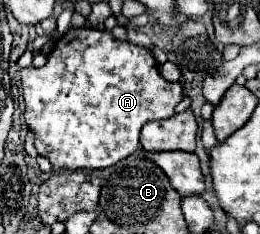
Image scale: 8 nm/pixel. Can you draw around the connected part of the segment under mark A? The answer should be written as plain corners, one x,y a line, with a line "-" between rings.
82,27
82,29
70,29
68,33
64,33
56,43
54,43
54,49
52,53
48,55
48,61
44,67
36,69
36,67
28,67
28,69
22,69
20,71
20,81
22,81
22,95
24,95
24,121
26,125
36,133
36,151
38,155
46,157
50,163
52,163
52,169
54,171
60,171
60,169
106,169
106,167
112,167
116,165
118,161
126,159
128,155
132,155
138,147
140,147
140,129
144,123
148,121
156,121
156,119
168,119
174,115
174,107
182,101
182,85
180,83
170,83
166,81
160,71
158,71
158,63
156,63
156,57
150,49
146,47
138,47
130,41
118,41
112,37
110,31
100,31
100,29
88,29
88,27

